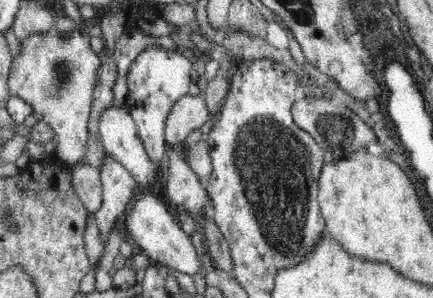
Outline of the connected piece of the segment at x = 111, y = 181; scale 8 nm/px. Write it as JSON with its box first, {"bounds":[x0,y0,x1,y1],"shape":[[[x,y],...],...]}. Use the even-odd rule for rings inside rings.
{"bounds":[95,155,136,245],"shape":[[[111,155],[105,157],[105,162],[99,169],[103,200],[101,208],[95,213],[96,226],[100,228],[100,236],[104,245],[115,227],[115,222],[130,209],[136,180],[132,179],[130,172],[124,168],[124,164],[116,161]]]}

